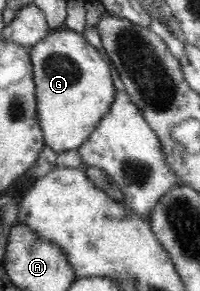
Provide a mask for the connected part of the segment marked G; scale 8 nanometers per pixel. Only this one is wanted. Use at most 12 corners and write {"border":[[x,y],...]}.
{"border":[[82,33],[30,50],[36,114],[56,153],[78,149],[115,100]]}

